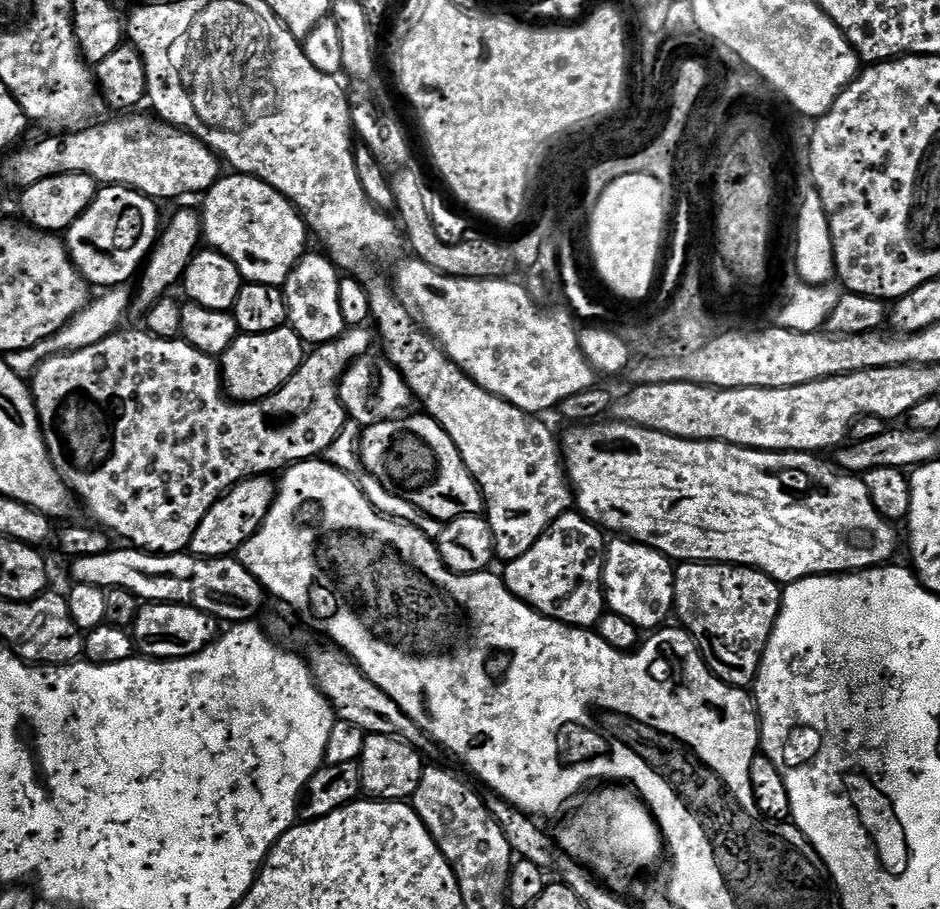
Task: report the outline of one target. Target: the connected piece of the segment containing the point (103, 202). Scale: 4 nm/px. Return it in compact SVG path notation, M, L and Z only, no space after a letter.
M104 186L92 204L66 230L68 252L89 285L113 288L129 283L141 269L160 234L158 204L133 188Z

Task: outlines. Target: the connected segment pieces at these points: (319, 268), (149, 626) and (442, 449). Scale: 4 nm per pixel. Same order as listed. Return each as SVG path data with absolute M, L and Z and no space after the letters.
M305 254L292 267L288 280L282 286L288 303L288 324L308 346L329 344L332 340L337 340L346 330L342 309L338 303L341 273L327 255L319 255Z
M145 603L136 612L130 625L131 637L135 640L135 651L141 657L153 660L177 660L198 654L207 648L218 635L218 621L202 610L185 604Z
M404 414L399 418L383 420L380 424L369 424L361 431L358 455L364 469L394 495L400 496L432 519L447 522L463 516L481 515L485 511L484 495L481 494L478 482L470 474L470 470L466 470L462 454L458 454L458 446L454 446L450 434L442 430L434 417L427 414L412 415Z

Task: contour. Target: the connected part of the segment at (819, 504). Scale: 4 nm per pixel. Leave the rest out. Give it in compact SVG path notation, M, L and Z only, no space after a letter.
M619 418L605 419L603 422L584 422L572 426L562 436L562 463L572 490L575 507L580 515L599 526L605 533L619 534L637 544L644 544L668 557L673 562L715 562L717 564L741 564L743 568L756 568L765 572L781 586L787 586L807 576L826 576L861 572L866 568L879 568L893 559L896 552L896 528L891 520L878 514L859 475L845 472L835 463L827 464L819 460L819 455L811 452L764 452L760 448L743 448L737 444L727 444L721 440L687 440L671 436L665 432L655 432L649 428L639 428L636 424L625 424Z

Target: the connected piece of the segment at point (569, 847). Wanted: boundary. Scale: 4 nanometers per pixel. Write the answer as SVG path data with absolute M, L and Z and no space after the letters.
M631 787L597 788L600 788L597 792L589 791L579 801L581 804L577 806L573 816L568 816L561 822L560 829L554 833L554 844L567 859L583 865L609 889L621 890L639 872L654 867L660 856L662 860L660 828L652 817L652 811Z

